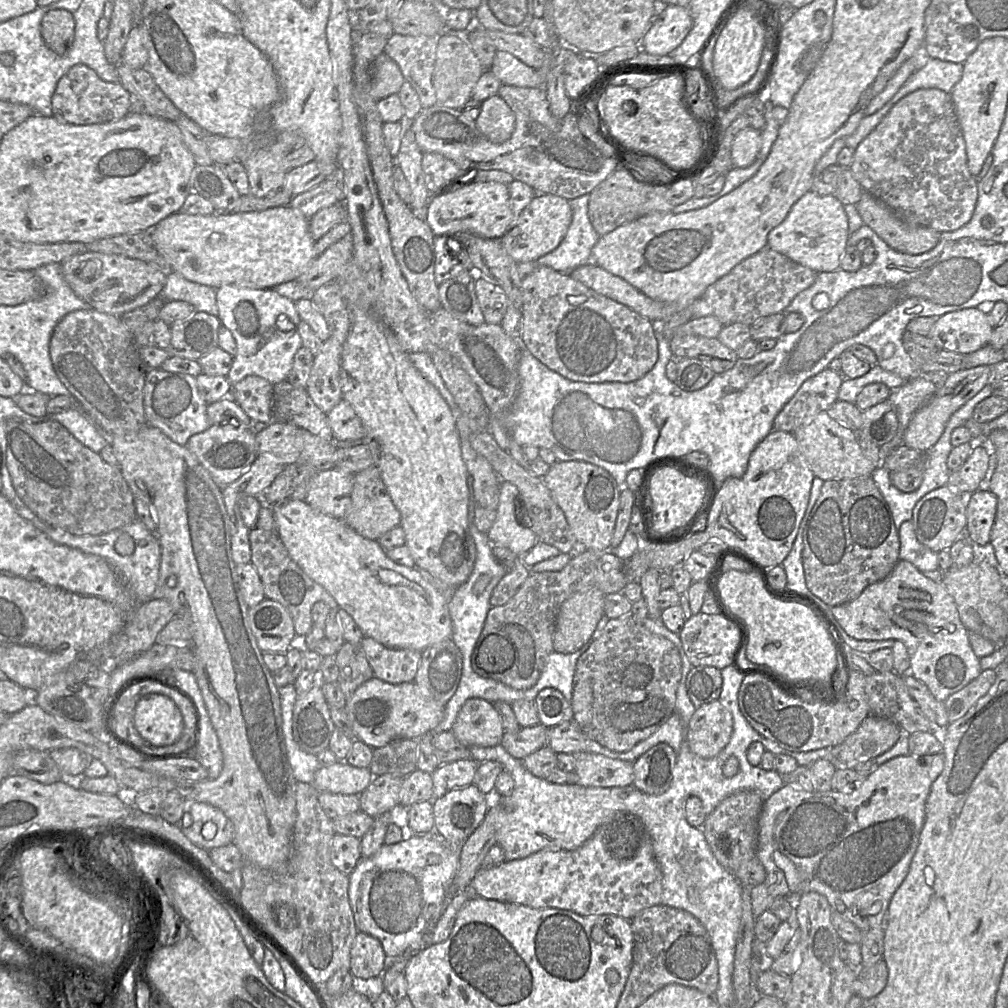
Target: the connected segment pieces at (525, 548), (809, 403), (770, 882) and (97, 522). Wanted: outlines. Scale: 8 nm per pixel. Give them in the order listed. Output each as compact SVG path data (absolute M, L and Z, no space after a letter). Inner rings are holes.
M501 481L497 515L487 533L487 538L492 545L506 547L522 557L537 543L538 538L532 529L527 529L526 520L518 518L516 499L519 496L519 490L515 485ZM516 510L517 518L515 518Z
M826 368L808 378L776 415L773 429L794 432L837 400L842 375Z
M942 752L934 755L933 761L928 765L920 765L918 762L919 757L921 756L898 756L884 764L876 765L862 784L851 793L833 790L826 792L806 791L797 785L785 784L784 787L765 800L758 819L756 857L765 868L766 878L761 884L750 888L754 916L758 917L761 913L767 911L769 906L777 898L790 898L793 902L797 902L799 895L807 892L816 892L826 898L834 913L840 914L844 919L850 921L859 929L861 933L859 945L862 953L862 966L870 967L882 960L884 955L884 937L888 907L893 895L909 872L910 864L918 847L920 833L924 825L925 806L931 785L941 774L945 765L945 757Z
M9 418L6 421L6 466L15 491L25 505L42 521L55 528L63 529L74 535L102 535L130 524L137 519L134 496L125 481L120 467L105 462L101 455L80 443L63 425L54 420L44 422L27 422L19 418Z

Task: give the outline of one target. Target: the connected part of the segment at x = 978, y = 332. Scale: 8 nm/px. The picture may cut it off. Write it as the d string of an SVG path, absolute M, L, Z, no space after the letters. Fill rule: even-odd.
M978 307L966 308L939 316L927 337L933 340L938 348L966 355L988 345L993 329L985 311Z

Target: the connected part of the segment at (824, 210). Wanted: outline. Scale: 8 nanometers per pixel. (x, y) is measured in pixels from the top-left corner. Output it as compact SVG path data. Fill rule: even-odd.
M808 191L792 206L784 221L768 234L767 245L816 273L833 272L840 269L849 235L844 205L833 195L821 196Z

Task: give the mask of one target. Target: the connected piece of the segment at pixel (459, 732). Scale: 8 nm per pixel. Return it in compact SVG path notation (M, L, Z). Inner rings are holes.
M470 698L458 712L451 732L466 747L492 747L500 745L504 729L493 703Z

